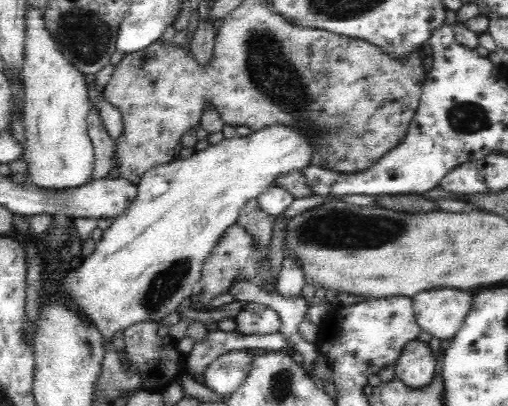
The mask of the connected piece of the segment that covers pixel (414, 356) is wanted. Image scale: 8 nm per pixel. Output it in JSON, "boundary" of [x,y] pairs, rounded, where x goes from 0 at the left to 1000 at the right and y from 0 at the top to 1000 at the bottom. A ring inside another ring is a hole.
{"boundary":[[[825,837],[801,842],[780,887],[778,933],[811,958],[835,958],[856,933],[856,894],[843,847]]]}

